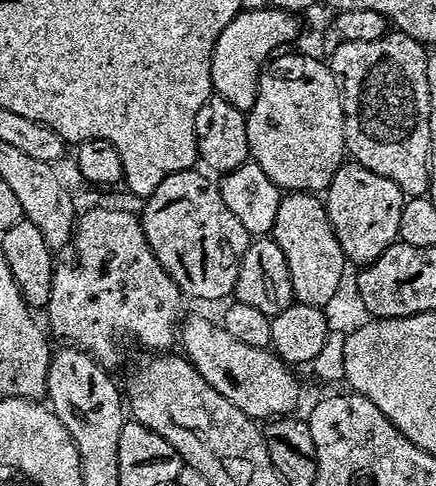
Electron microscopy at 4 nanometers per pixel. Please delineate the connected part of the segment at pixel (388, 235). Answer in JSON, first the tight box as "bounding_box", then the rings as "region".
{"bounding_box":[324,162,407,265],"region":[[[343,162],[338,167],[336,174],[332,174],[332,182],[326,187],[324,203],[332,230],[340,242],[340,250],[344,250],[351,265],[372,263],[384,254],[389,244],[398,240],[400,212],[406,202],[407,197],[396,182],[388,182],[388,178],[380,178],[380,174],[372,174],[372,170],[353,162]]]}

